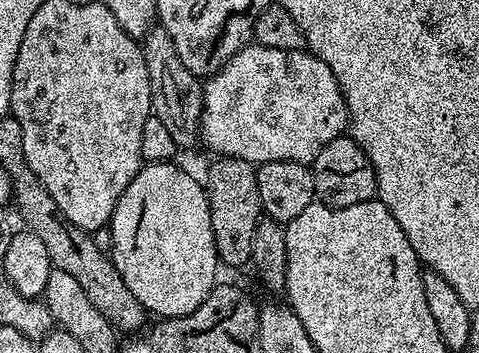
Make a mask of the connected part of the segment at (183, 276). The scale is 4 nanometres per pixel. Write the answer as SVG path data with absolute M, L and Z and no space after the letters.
M170 161L149 162L140 166L129 188L121 192L121 200L117 200L117 208L109 223L112 234L109 253L117 272L121 272L125 284L129 284L129 292L137 296L144 310L163 318L179 318L196 310L217 285L215 266L220 265L204 183L175 165L174 161Z

